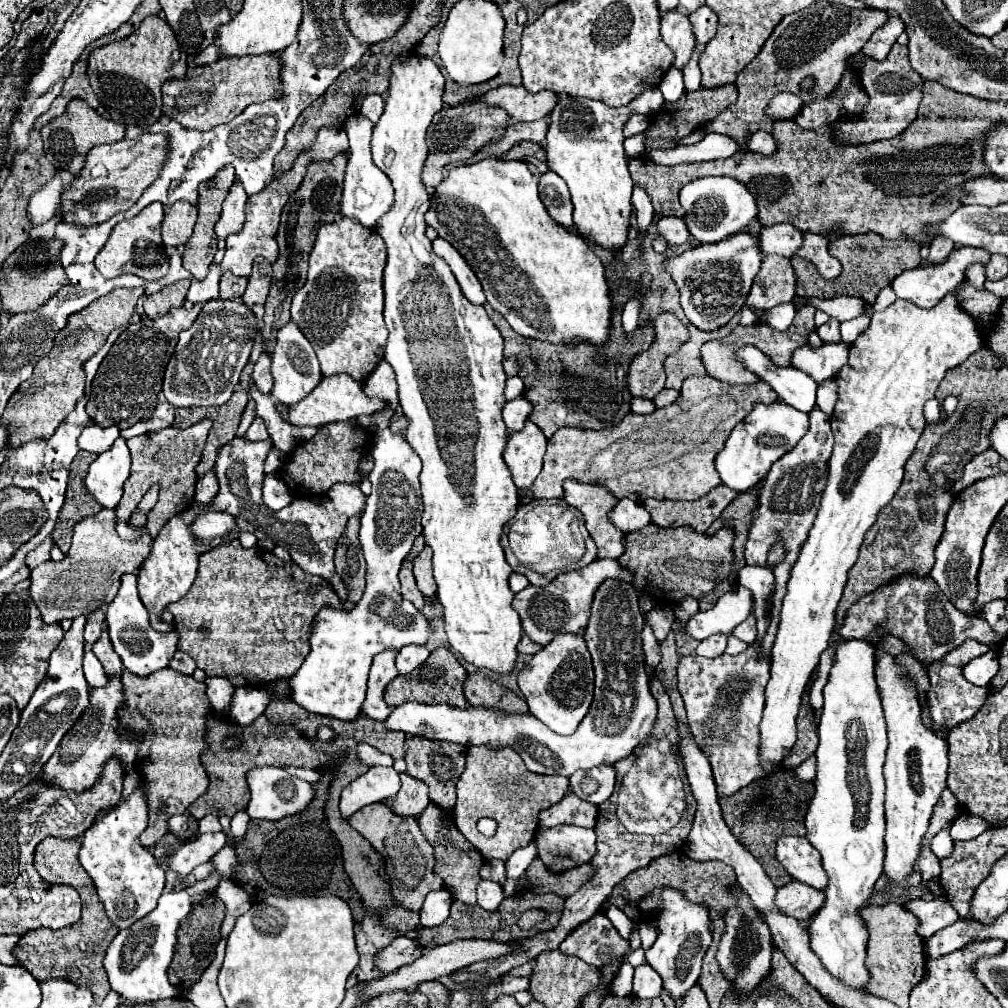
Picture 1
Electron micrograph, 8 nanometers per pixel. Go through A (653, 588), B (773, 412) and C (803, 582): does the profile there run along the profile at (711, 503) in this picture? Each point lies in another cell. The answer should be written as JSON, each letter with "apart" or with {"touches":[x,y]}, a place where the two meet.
{"A":{"touches":[678,526]},"B":{"touches":[729,487]},"C":"apart"}

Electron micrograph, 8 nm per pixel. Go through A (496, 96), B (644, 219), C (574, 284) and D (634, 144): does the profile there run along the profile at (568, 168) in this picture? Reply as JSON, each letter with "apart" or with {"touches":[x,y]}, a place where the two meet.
{"A":{"touches":[553,106]},"B":{"touches":[631,197]},"C":{"touches":[578,233]},"D":{"touches":[624,149]}}

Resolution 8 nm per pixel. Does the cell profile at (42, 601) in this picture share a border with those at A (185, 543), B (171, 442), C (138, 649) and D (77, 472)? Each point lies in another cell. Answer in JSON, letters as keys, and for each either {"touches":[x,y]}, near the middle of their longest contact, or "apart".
{"A":{"touches":[145,556]},"B":{"touches":[125,540]},"C":{"touches":[119,585]},"D":{"touches":[76,524]}}

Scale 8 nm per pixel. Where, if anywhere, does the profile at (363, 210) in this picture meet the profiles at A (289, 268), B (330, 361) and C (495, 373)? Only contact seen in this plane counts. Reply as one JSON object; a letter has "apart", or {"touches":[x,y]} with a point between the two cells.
{"A":{"touches":[343,182]},"B":{"touches":[358,221]},"C":{"touches":[384,174]}}

